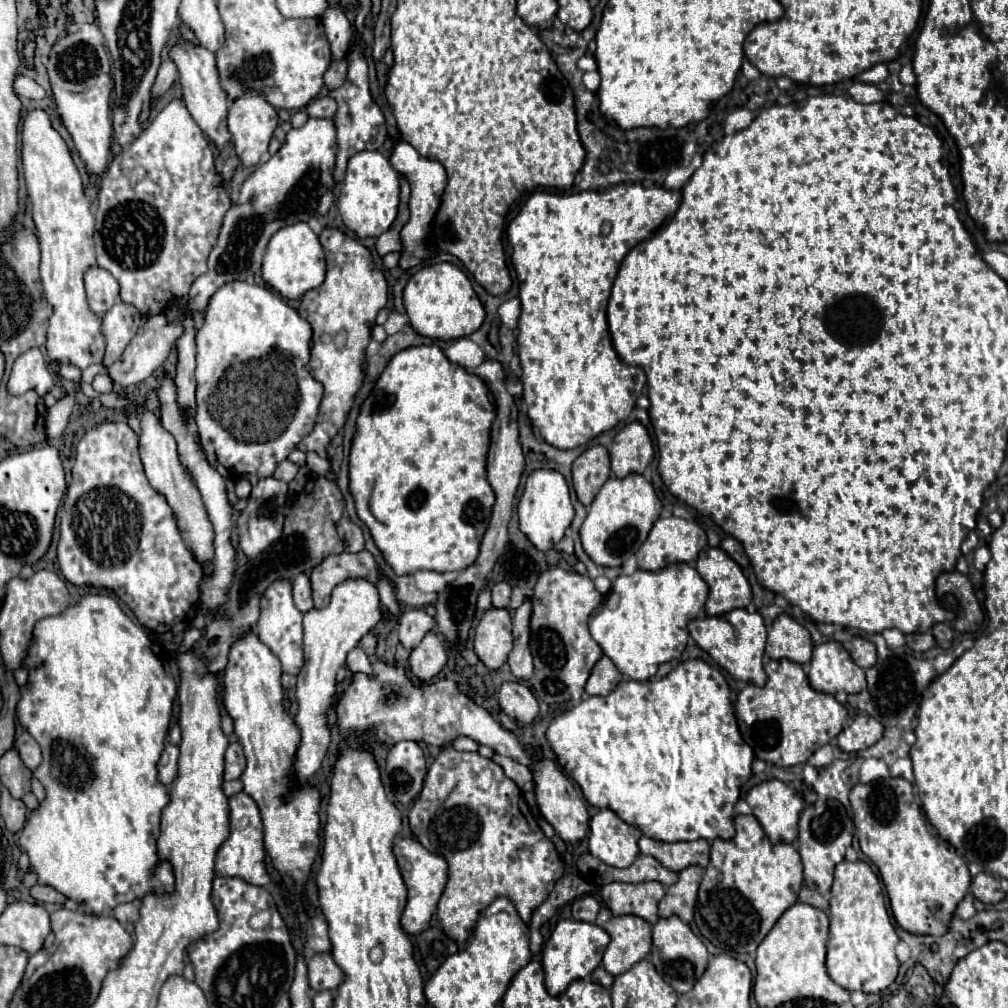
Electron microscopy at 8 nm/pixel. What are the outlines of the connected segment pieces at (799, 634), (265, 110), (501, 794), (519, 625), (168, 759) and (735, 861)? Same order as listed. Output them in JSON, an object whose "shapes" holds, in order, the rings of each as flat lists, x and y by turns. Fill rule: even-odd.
{"shapes":[[[786,613,776,617,766,641,766,655,770,659,788,659,792,663,804,665,812,657,812,647,812,637,800,623]],[[246,93,240,99,234,99,228,111,228,133,232,135,234,153,240,159,242,167,254,167,260,163,262,155,268,151,270,137,278,125,278,111,256,93]],[[444,747,430,765,424,789,408,819,414,837,448,863,448,883,436,915,444,933,458,945,464,945,470,937,478,913,498,897,508,897,530,927,532,913,564,875,564,863,552,841,526,815,528,807,522,791,492,759]],[[526,599,522,603,522,607,516,609,516,615,514,615,514,621,512,621,514,623,514,629,512,629,514,647,508,655,510,671,514,673,514,677,524,679,524,681,528,681,532,677,532,671,534,671,532,655,530,655,530,649,528,649,528,637,530,637,528,619,530,619,530,613,532,613,532,605]],[[166,743,164,753,158,761,158,781,166,787,176,777,176,755,178,755,178,747,172,743]],[[736,815,734,827,736,827,736,835,732,839,714,839,712,843,710,865,706,867,706,873,698,891,694,923,700,929,702,937,706,937,714,947,722,951,754,955,756,947,774,927,778,917,798,901,796,895,804,883,802,861,794,845,790,843,772,845,754,815]]]}

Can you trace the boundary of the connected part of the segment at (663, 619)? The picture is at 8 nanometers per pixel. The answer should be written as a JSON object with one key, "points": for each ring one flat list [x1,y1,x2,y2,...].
{"points":[[674,563,660,571,644,571,638,569,634,575,620,575,612,583,612,591,606,595,604,603,590,615,590,635,602,647,604,655,616,663,616,669,636,681,648,681,656,675,658,665,680,659,682,651,688,643,688,617,696,617,698,611,704,607,708,597,708,585,700,579,698,571,692,569,688,563]]}

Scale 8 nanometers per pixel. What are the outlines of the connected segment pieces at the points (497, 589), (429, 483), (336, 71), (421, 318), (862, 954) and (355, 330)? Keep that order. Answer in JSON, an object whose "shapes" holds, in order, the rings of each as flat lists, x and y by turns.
{"shapes":[[[496,583,492,587,492,607,508,607,510,593,512,593,512,587,508,583]],[[420,345,420,347,408,347,396,353,390,363,386,365,384,373,374,385,374,391,366,397,366,401,360,407,358,419,356,419,356,433,352,437,352,447,350,447,350,459,348,459,348,473,350,473,350,493,354,497,356,513,360,521,364,521,372,533,372,539,376,547,382,551,382,557,386,563,394,569,396,575,412,575,420,569,428,571,462,571,470,567,476,561,480,539,484,537,484,531,488,527,488,519,492,513,492,503,494,503,494,491,484,475,484,447,488,447,488,431,492,425,492,419,496,417,494,405,488,397,488,389,484,383,464,371,462,367,452,367,452,363,446,359,444,351,438,345]],[[346,59,332,61,330,67,328,67,328,71,324,73,324,85,326,85,326,89,330,89,330,91,338,89,344,83,344,79,346,79,346,71,348,71]],[[436,263,418,269,404,287,404,307,410,317,410,327,418,335,442,341,460,339,474,333,486,317,470,279,452,263]],[[842,861,836,865,830,897,830,933,826,943,826,971,834,983,848,991,880,993,898,975,894,947,898,935,890,923,883,886,864,861]],[[326,227,320,233,320,243,326,253,326,281,302,297,298,313,312,325,312,357,308,371,324,385,324,397,316,417,316,427,300,441,300,451,316,451,326,457,326,445,344,425,354,395,362,385,362,357,370,343,370,327,374,327,376,313,386,305,388,285,382,271,374,265,372,253,348,237,340,229]]]}

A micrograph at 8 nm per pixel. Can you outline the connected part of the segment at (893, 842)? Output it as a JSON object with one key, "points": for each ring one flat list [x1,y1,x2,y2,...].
{"points":[[900,777,868,785,858,783,850,791,850,805,860,849,880,871,896,923,912,935,948,933,954,911,968,893,972,877,964,859,928,833,914,801,914,787]]}

